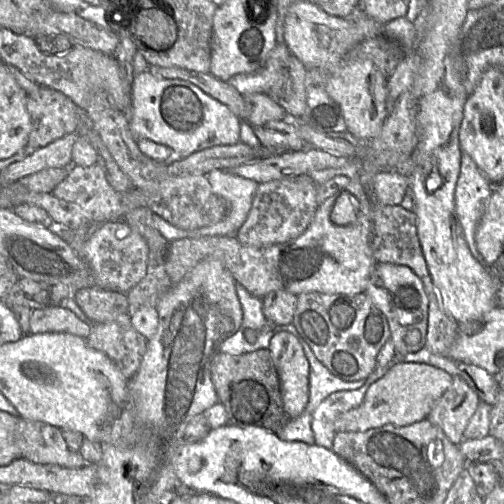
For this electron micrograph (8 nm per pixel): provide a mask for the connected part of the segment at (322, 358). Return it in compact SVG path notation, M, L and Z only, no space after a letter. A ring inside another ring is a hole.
M366 293L299 294L292 323L316 358L334 376L348 382L369 377L377 367L376 358L380 349L390 339L386 317Z

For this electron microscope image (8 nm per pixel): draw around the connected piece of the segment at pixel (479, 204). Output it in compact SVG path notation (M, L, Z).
M462 152L454 191L455 212L470 253L484 267L487 264L477 250L475 232L492 186L472 158Z

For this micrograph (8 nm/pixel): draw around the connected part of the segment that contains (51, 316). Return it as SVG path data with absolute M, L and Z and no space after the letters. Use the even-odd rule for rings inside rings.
M49 305L32 310L30 315L29 334L46 332L69 333L86 339L90 334L90 326L69 309Z

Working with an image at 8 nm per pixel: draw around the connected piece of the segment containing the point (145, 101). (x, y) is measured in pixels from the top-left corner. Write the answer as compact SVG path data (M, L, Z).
M150 72L135 75L132 87L129 127L134 137L169 147L174 159L221 145L240 141L242 122L227 106L199 87L181 79L164 79Z

